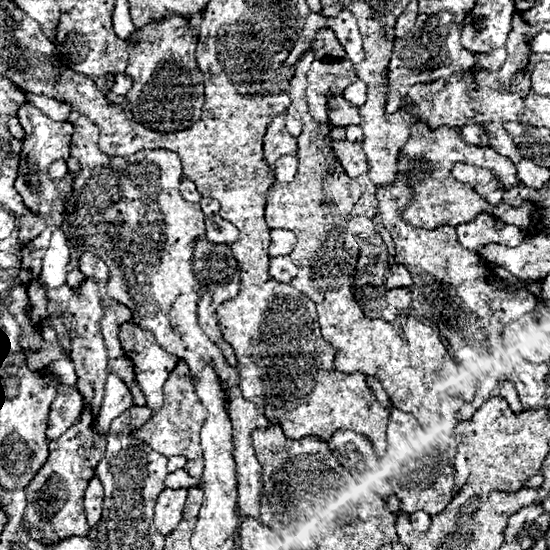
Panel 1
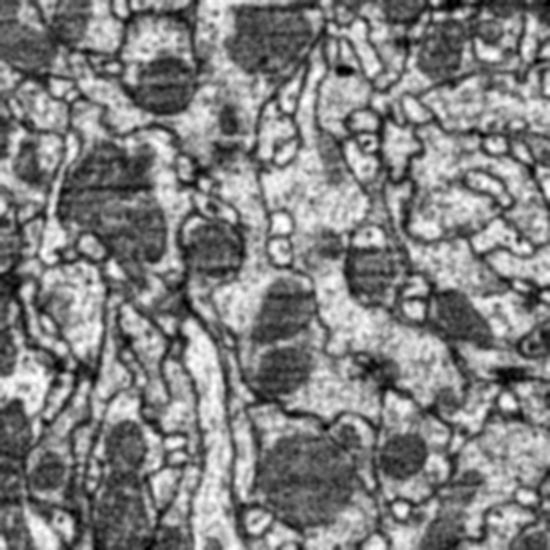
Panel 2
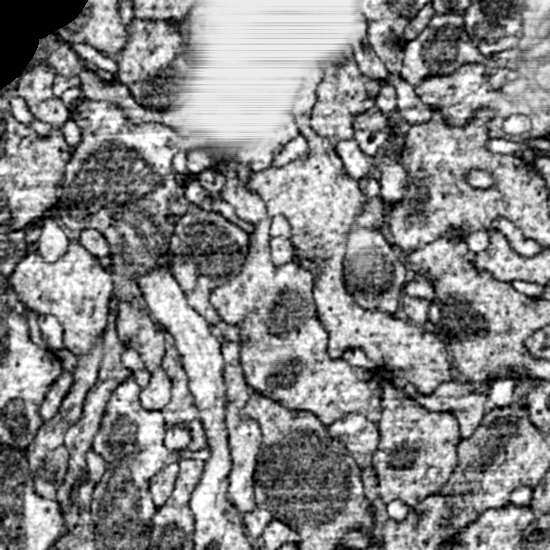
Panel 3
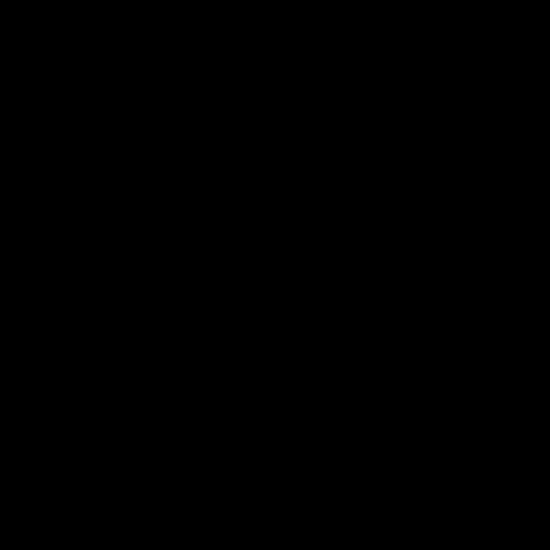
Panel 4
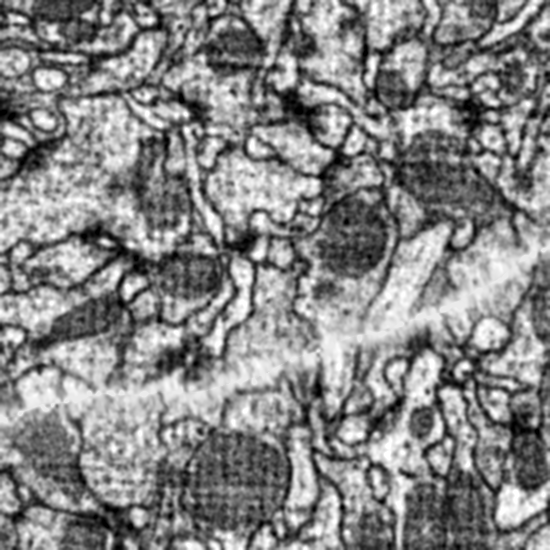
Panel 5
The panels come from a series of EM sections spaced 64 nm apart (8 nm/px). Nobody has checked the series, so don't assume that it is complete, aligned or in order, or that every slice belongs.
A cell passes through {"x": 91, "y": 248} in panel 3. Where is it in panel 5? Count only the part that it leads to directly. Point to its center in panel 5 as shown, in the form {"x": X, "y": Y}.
{"x": 464, "y": 229}

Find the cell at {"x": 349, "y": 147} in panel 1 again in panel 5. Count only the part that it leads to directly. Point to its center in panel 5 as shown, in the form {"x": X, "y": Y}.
{"x": 206, "y": 152}

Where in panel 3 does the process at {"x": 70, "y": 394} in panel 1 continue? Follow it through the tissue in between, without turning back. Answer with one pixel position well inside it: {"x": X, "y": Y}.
{"x": 57, "y": 393}

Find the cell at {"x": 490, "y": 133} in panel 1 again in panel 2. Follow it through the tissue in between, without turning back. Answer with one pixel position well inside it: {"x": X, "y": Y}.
{"x": 518, "y": 149}

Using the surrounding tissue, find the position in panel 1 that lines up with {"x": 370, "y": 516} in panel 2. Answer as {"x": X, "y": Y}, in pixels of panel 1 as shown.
{"x": 384, "y": 526}

